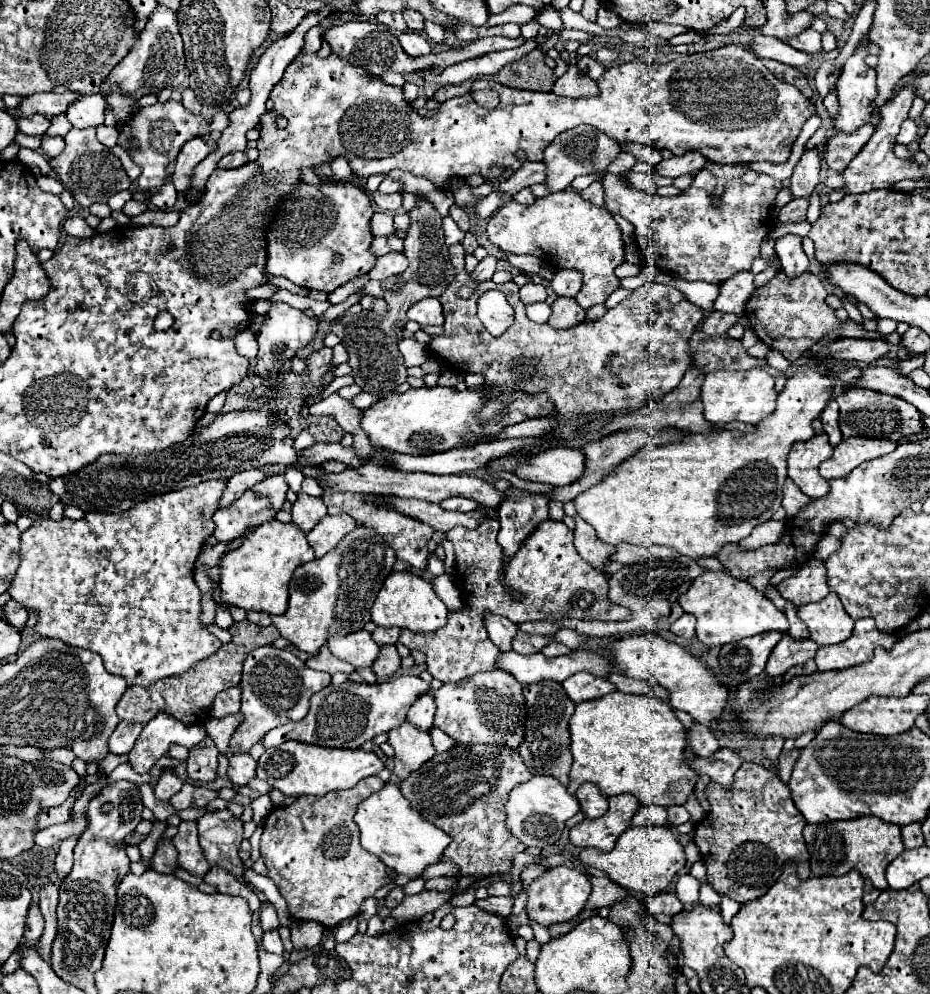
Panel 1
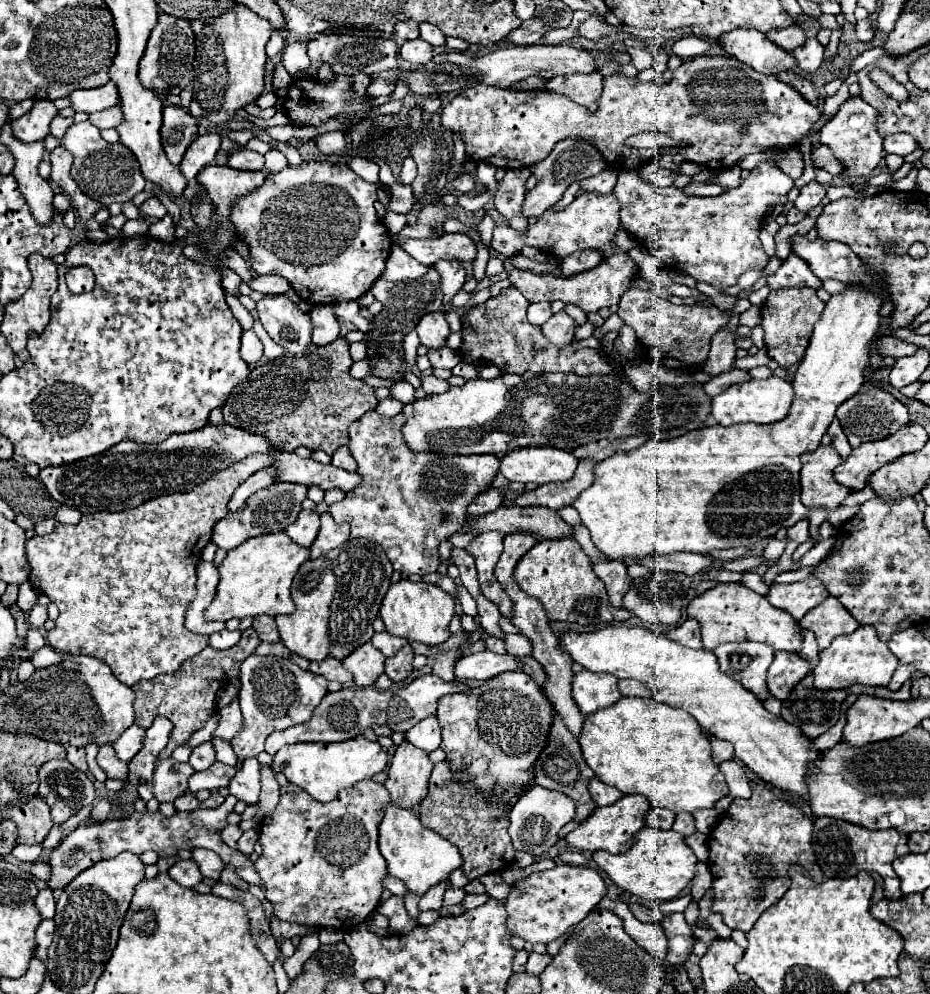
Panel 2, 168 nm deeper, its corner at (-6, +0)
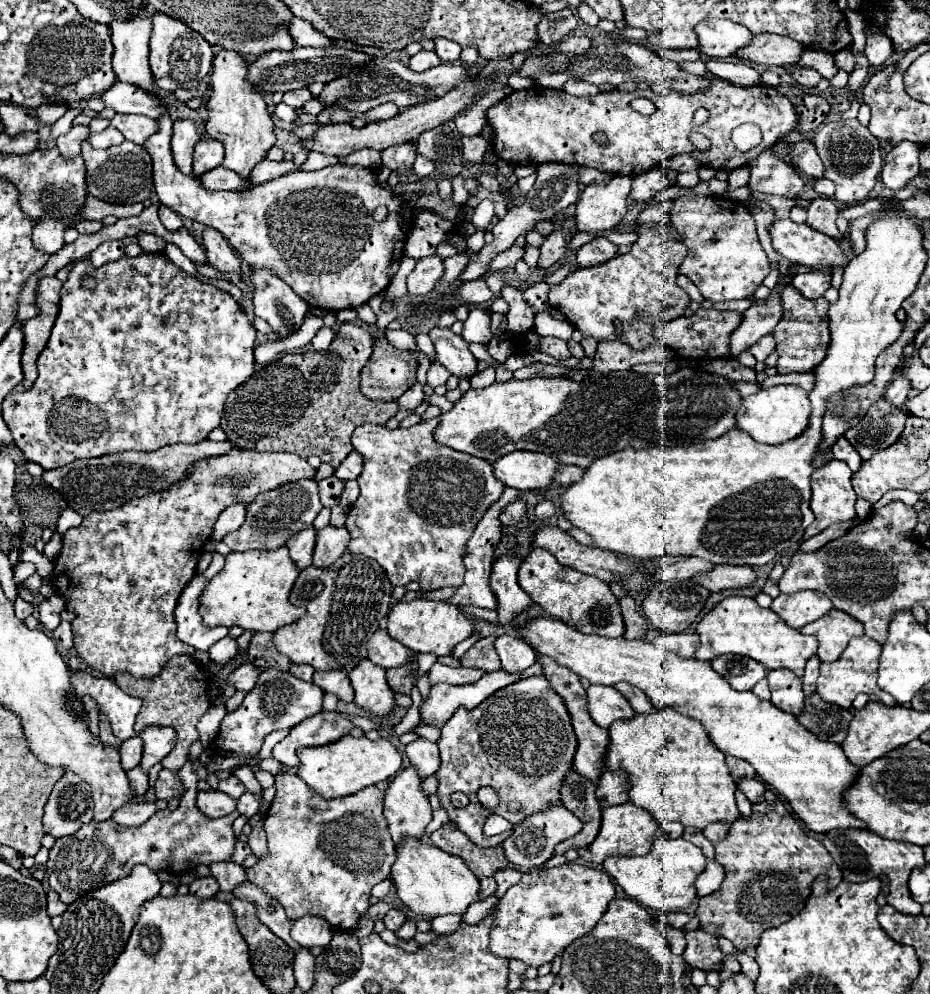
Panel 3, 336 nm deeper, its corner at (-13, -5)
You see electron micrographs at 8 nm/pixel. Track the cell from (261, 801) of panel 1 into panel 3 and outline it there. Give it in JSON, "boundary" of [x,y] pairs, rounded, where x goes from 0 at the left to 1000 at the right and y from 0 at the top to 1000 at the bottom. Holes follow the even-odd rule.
{"boundary":[[[265,795],[265,797],[256,803],[256,811],[254,811],[254,815],[256,815],[260,821],[269,823],[269,821],[273,821],[273,819],[277,817],[277,813],[280,813],[280,807],[277,807],[277,801],[275,801],[273,797]]]}

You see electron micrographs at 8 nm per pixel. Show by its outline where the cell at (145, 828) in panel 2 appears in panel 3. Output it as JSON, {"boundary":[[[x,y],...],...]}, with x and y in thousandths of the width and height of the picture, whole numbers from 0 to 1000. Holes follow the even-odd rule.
{"boundary":[[[204,767],[194,773],[194,781],[200,789],[200,799],[198,803],[194,803],[194,811],[187,817],[170,815],[155,829],[140,833],[127,831],[120,825],[99,825],[77,841],[67,841],[60,845],[49,867],[49,879],[54,885],[54,893],[62,897],[69,909],[75,909],[82,903],[118,889],[118,885],[138,881],[144,869],[157,869],[161,875],[194,879],[209,873],[211,869],[228,869],[249,863],[254,849],[249,827],[258,819],[249,817],[241,823],[219,821],[215,815],[211,815],[209,809],[209,787],[213,787],[213,783],[206,779]]]}

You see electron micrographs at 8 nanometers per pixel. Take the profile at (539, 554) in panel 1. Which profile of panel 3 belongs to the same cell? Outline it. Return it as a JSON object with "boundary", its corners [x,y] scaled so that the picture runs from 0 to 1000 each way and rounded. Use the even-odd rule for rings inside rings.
{"boundary":[[[576,551],[563,561],[563,567],[559,569],[557,575],[557,586],[561,594],[591,620],[609,626],[611,630],[628,638],[645,638],[645,640],[662,642],[669,640],[673,634],[667,618],[667,608],[658,598],[656,590],[617,571],[606,571],[589,553]]]}

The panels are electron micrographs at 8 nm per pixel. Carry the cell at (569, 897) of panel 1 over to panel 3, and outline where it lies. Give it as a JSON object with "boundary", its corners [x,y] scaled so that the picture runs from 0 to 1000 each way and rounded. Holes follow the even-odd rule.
{"boundary":[[[619,867],[604,869],[600,873],[574,873],[561,879],[561,885],[551,891],[542,903],[535,907],[533,928],[527,938],[527,956],[540,964],[557,964],[568,972],[581,972],[585,968],[594,968],[598,960],[602,960],[613,948],[632,940],[652,918],[656,905],[660,903],[660,889],[656,881],[637,871],[626,871]]]}

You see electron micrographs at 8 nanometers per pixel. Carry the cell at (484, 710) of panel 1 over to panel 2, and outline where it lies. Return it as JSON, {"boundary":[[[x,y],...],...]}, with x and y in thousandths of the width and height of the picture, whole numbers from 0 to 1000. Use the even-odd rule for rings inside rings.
{"boundary":[[[547,675],[530,681],[517,693],[506,693],[502,697],[487,697],[472,703],[470,725],[474,731],[474,754],[478,756],[478,768],[483,768],[487,778],[496,778],[498,788],[509,788],[519,798],[532,796],[530,792],[541,792],[543,808],[552,810],[569,792],[573,792],[573,770],[582,756],[586,754],[590,733],[595,727],[595,709],[586,701],[584,693],[562,675]]]}

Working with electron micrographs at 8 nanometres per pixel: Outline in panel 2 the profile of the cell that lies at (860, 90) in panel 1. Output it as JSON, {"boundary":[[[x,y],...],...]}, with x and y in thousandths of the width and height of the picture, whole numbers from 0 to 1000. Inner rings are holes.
{"boundary":[[[915,98],[906,104],[900,116],[881,132],[883,146],[889,146],[900,162],[906,166],[906,178],[932,178],[937,176],[949,160],[949,140],[943,136],[941,124],[941,110],[932,106],[926,98]]]}

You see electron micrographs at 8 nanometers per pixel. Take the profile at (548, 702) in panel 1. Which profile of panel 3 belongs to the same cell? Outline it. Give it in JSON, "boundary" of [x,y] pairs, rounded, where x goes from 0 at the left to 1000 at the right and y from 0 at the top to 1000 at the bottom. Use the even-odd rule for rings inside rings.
{"boundary":[[[613,773],[611,781],[606,781],[606,787],[602,793],[604,809],[624,823],[628,833],[619,841],[602,847],[596,859],[606,859],[611,853],[628,853],[641,843],[647,815],[639,801],[639,795],[641,795],[641,789],[637,789],[637,785],[628,785],[628,781],[619,777],[619,773]]]}

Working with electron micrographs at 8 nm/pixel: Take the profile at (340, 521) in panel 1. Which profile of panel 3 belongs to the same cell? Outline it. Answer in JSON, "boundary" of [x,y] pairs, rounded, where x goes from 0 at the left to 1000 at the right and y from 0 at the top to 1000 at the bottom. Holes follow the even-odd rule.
{"boundary":[[[351,529],[346,533],[342,533],[340,539],[340,551],[338,551],[338,569],[355,569],[359,567],[359,563],[363,563],[376,543],[376,535],[368,529],[368,531],[359,531],[359,529]]]}

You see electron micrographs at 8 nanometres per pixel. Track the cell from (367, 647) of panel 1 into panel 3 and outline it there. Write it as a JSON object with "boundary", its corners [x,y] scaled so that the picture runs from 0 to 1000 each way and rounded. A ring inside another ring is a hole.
{"boundary":[[[391,662],[376,678],[374,678],[383,702],[381,706],[389,712],[396,712],[400,718],[411,720],[424,712],[424,698],[415,686],[415,674],[400,664]]]}

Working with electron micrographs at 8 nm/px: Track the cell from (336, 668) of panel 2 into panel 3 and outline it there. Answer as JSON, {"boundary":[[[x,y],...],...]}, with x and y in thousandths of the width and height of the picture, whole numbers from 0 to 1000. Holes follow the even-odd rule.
{"boundary":[[[355,674],[355,676],[338,676],[338,686],[348,694],[361,698],[370,706],[381,704],[381,692],[374,684],[374,678],[368,674]]]}

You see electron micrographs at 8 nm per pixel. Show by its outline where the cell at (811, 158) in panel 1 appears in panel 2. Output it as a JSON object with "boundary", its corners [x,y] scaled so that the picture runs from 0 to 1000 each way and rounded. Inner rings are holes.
{"boundary":[[[872,182],[866,188],[861,188],[859,198],[855,200],[855,208],[861,214],[870,214],[870,212],[874,212],[883,204],[885,198],[887,198],[887,188],[881,186],[878,182]]]}

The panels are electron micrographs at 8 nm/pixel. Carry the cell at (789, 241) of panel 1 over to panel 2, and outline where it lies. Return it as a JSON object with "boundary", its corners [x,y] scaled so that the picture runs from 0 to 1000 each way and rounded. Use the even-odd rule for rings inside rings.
{"boundary":[[[851,255],[842,263],[838,273],[831,279],[825,279],[823,287],[829,292],[835,292],[835,289],[872,289],[872,291],[881,291],[883,281],[878,281],[874,277],[874,273],[870,273],[870,267],[861,259]]]}

